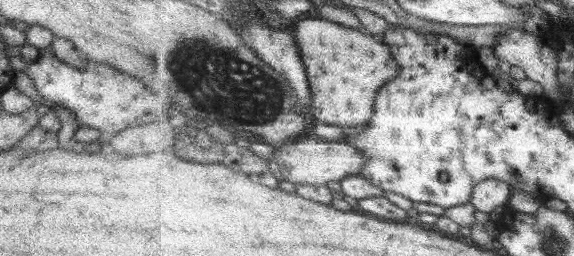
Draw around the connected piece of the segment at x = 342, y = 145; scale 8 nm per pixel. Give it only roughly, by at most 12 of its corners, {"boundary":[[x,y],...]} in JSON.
{"boundary":[[349,142],[278,148],[279,181],[329,185],[362,175],[369,156]]}

